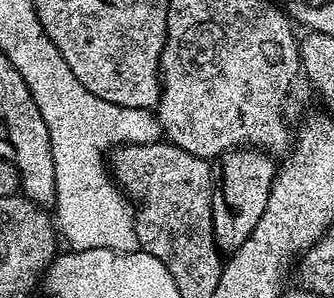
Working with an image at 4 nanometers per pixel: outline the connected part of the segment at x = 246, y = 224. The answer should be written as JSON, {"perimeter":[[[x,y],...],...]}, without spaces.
{"perimeter":[[[241,147],[226,151],[221,161],[213,167],[213,186],[215,192],[211,198],[215,244],[220,252],[230,253],[245,245],[245,237],[253,233],[261,213],[265,213],[265,201],[269,201],[269,189],[275,180],[277,163],[268,152]]]}

